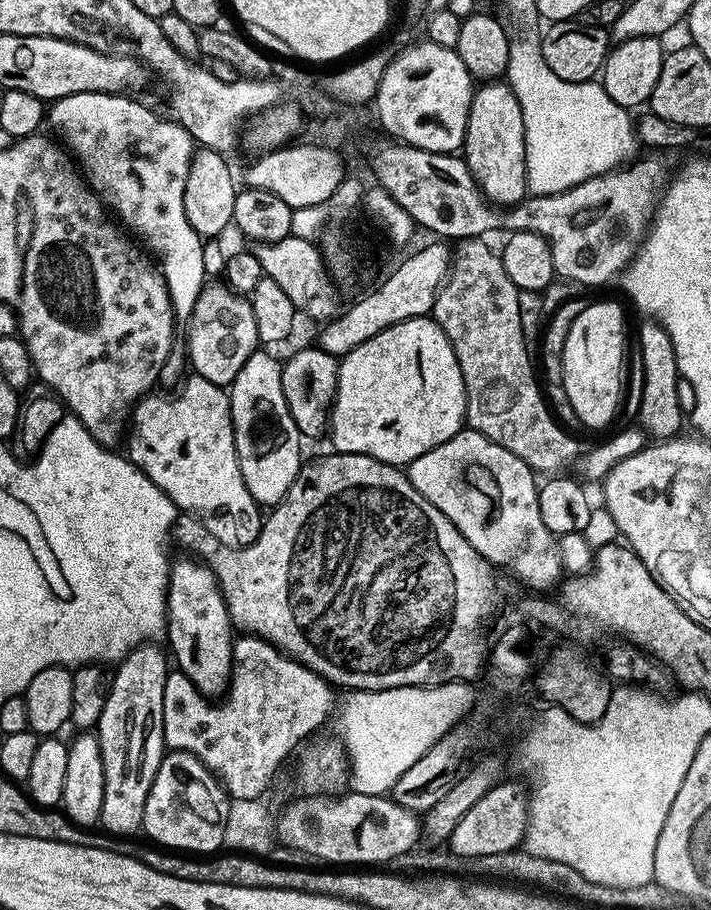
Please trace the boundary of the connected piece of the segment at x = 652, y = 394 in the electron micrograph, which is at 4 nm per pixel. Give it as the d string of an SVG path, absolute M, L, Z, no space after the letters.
M644 322L640 328L640 368L644 371L644 385L640 388L640 420L639 427L643 428L649 437L655 438L657 441L670 440L677 435L676 432L680 428L680 423L685 423L685 413L681 412L678 406L678 382L681 374L676 365L676 355L674 354L674 346L670 342L670 334L666 334L666 330L661 324L655 322Z

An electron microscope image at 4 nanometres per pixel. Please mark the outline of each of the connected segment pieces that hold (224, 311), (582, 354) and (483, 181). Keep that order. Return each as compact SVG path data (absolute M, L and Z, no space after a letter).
M205 283L204 289L198 294L198 302L194 302L194 310L191 316L187 317L188 334L187 341L187 361L191 369L207 381L221 386L231 386L234 378L238 378L238 370L246 366L246 358L254 354L261 347L258 338L258 326L254 323L254 310L252 301L247 295L233 292L227 283L220 284Z
M612 300L585 303L582 314L574 318L562 358L562 395L570 398L577 421L588 428L604 428L616 416L620 387L624 384L624 308Z
M484 82L473 91L462 158L468 163L468 168L476 179L476 185L484 192L484 197L493 204L511 206L525 199L528 180L522 106L507 83Z

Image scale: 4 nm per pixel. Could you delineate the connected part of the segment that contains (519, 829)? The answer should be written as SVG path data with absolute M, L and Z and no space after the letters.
M504 780L487 791L462 816L454 828L454 834L448 841L449 847L456 855L464 857L500 854L517 849L524 841L525 830L528 828L528 802L530 792L520 782Z

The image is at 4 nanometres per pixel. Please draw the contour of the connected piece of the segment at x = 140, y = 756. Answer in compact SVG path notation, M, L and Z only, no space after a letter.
M156 642L139 644L119 661L110 694L106 698L106 710L102 710L98 725L100 753L104 763L100 824L105 833L119 838L128 838L133 835L131 832L141 831L147 796L166 753L162 690L166 686L170 664L164 661L165 649L160 649L160 646Z

